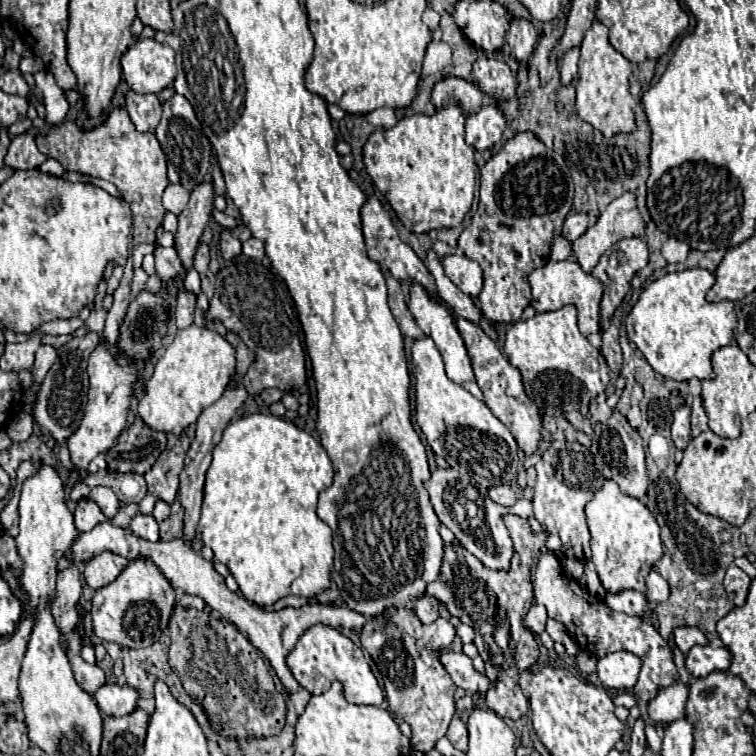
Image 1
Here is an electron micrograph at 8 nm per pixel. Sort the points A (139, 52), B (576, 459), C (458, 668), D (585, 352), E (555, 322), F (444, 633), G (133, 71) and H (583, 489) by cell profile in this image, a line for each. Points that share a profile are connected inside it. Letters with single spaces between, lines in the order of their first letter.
A G
B H
C
D E
F

